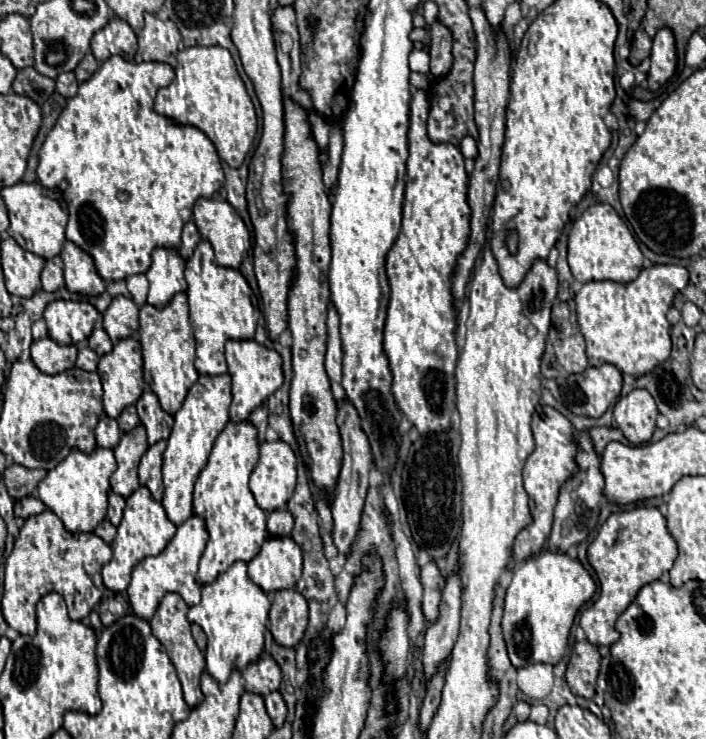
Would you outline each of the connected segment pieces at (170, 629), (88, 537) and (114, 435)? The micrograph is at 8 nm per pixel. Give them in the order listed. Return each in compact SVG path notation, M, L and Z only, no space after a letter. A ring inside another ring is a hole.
M168 592L160 606L156 608L152 620L150 620L150 626L152 626L152 634L164 644L172 664L176 666L176 672L178 672L178 678L182 682L182 690L184 690L184 700L190 708L194 708L196 704L200 704L202 700L202 692L200 692L200 674L204 670L204 654L198 650L192 634L190 634L190 622L186 620L186 610L188 610L188 604L182 600L180 594L176 592Z
M44 510L26 518L20 534L14 542L14 550L6 560L2 614L16 632L36 632L36 602L48 592L58 592L68 604L72 620L84 620L100 602L104 594L104 582L100 576L102 566L112 558L112 548L92 532L68 532L62 520Z
M102 416L94 432L96 432L96 444L102 446L102 448L114 448L120 440L118 422L110 416Z

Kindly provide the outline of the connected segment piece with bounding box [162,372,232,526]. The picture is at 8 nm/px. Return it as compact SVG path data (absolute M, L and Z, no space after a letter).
M200 374L194 386L188 390L184 404L174 414L174 426L164 450L164 498L162 506L168 518L180 526L188 516L192 516L192 490L200 470L206 466L210 450L228 422L228 408L232 402L230 394L232 378L230 374Z

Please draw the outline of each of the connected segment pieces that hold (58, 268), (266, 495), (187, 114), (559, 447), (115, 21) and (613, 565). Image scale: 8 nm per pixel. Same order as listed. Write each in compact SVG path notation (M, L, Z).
M54 256L50 260L46 260L46 266L42 270L42 288L46 292L54 292L58 288L64 286L64 276L62 276L62 258L60 256Z
M284 440L262 442L260 460L250 476L250 490L266 512L284 510L296 486L296 456Z
M190 46L178 52L176 78L158 90L156 106L160 114L176 124L200 128L216 146L220 160L230 168L240 168L256 136L256 112L230 52L222 46Z
M536 406L534 416L532 416L532 434L536 440L534 452L528 456L526 466L524 466L524 488L530 496L530 512L532 512L532 524L522 528L512 544L512 560L508 564L508 570L516 566L516 562L526 560L532 556L532 552L538 552L544 546L544 540L548 538L552 530L552 516L554 516L554 506L558 498L560 486L576 472L576 444L574 444L574 428L570 420L560 414L552 406Z
M114 16L104 26L104 36L108 40L110 54L118 54L118 56L124 56L126 60L134 60L138 46L136 46L136 34L134 34L134 30L130 28L128 22Z
M636 506L612 514L602 524L596 542L588 548L588 562L600 580L600 596L580 614L580 626L586 638L596 646L614 644L620 638L614 626L616 618L628 608L644 584L660 580L674 566L676 554L676 542L666 530L666 520L658 508Z

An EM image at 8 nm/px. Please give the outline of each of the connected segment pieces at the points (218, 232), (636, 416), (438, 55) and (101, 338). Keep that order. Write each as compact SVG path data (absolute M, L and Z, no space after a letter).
M200 198L194 204L194 222L200 230L200 234L212 244L216 252L216 264L226 268L238 268L240 262L246 258L250 248L250 232L240 218L240 214L230 206L228 200L222 198Z
M632 390L628 396L622 396L614 406L616 426L632 444L650 442L658 414L656 402L652 400L648 390Z
M436 20L430 26L430 72L436 78L444 78L450 74L450 68L454 64L452 56L452 30L446 28L440 20Z
M100 326L94 328L92 336L88 338L88 344L90 344L90 348L92 348L98 356L104 356L104 354L108 354L108 352L112 350L112 340L110 340L110 336L108 336Z

